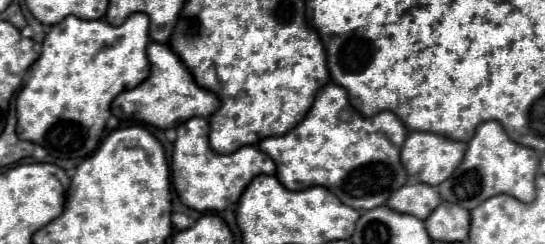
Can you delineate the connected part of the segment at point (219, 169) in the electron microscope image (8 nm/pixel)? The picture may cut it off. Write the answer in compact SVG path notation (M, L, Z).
M190 118L188 122L176 128L178 138L174 142L172 154L172 172L174 186L180 200L198 212L222 212L230 204L236 204L244 188L254 176L274 174L276 166L272 158L260 152L256 146L242 146L232 154L216 154L208 146L208 120L206 118Z

